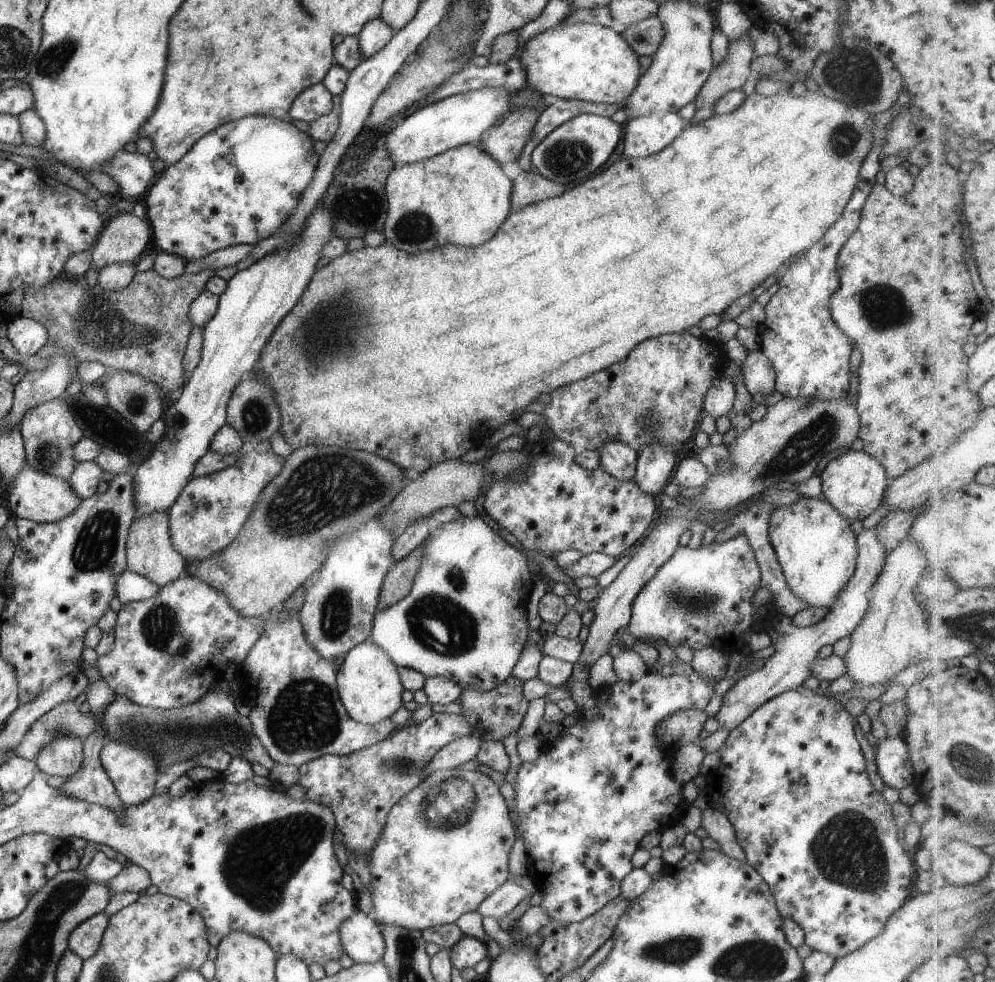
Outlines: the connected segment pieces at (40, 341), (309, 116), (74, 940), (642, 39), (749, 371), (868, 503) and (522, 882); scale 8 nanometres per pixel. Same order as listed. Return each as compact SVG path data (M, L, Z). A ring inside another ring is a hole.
M13 317L6 324L6 337L15 349L19 360L35 355L47 342L47 331L32 318Z
M315 83L295 95L287 114L299 122L311 122L331 110L332 94L321 84Z
M105 911L86 918L69 933L66 948L71 949L82 960L89 958L96 952L107 923L108 914Z
M655 15L650 16L634 25L626 26L620 32L620 37L637 56L651 56L662 39L661 23Z
M749 351L740 367L747 392L751 395L754 406L765 404L766 396L774 390L776 374L772 362L761 352Z
M848 448L830 460L819 474L821 496L848 521L863 520L880 505L887 477L883 467L866 452Z
M527 875L517 878L515 882L507 879L477 906L476 911L482 917L491 916L498 921L523 897L531 896L536 890L535 883Z

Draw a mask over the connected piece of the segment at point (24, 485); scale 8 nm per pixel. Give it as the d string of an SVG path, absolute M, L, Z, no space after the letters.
M27 462L24 464L22 470L16 474L16 477L9 485L3 487L6 495L5 505L9 513L14 517L22 519L29 519L36 523L52 523L66 517L76 506L82 501L72 490L69 483L64 480L59 480L54 476L45 474L37 469L31 467Z

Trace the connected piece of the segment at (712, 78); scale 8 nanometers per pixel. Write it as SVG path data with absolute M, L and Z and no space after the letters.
M745 33L741 40L729 44L727 56L711 70L695 95L695 110L689 119L691 125L713 115L716 102L727 91L739 89L752 76L748 64L755 55L751 43L748 41L748 35Z

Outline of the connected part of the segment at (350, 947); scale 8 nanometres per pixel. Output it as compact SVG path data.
M361 911L349 915L339 928L344 953L354 963L378 963L384 953L384 940L379 924Z

